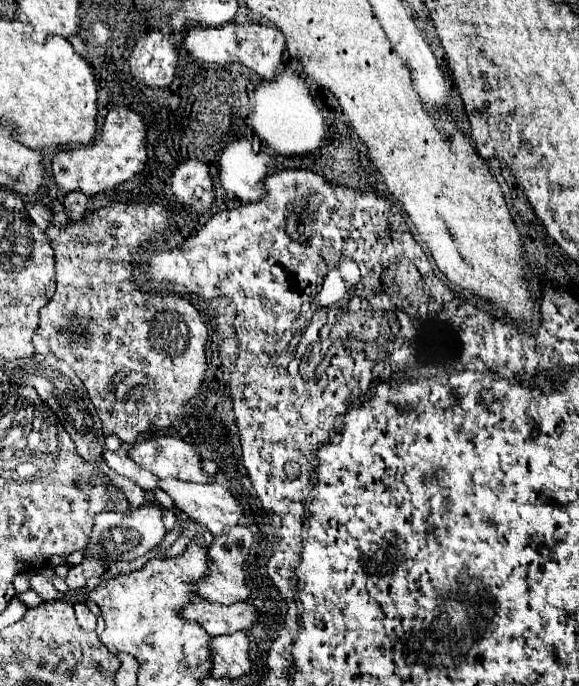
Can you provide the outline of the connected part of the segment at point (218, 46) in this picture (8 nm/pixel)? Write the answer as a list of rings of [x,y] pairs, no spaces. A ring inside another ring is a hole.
[[[224,23],[220,27],[194,27],[184,37],[184,47],[200,61],[206,63],[240,63],[254,73],[258,73],[264,79],[272,79],[276,73],[276,67],[280,65],[282,53],[284,53],[284,35],[276,27],[258,25],[258,23]]]

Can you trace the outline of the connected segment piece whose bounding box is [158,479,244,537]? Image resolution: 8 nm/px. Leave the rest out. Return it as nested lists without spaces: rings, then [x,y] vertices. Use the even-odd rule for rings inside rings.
[[[166,479],[166,481],[158,481],[158,487],[172,497],[176,509],[186,513],[190,519],[206,525],[214,537],[222,535],[224,527],[236,527],[244,521],[244,507],[238,503],[238,499],[230,491],[226,491],[218,483],[200,485],[200,483],[178,483],[174,479]]]

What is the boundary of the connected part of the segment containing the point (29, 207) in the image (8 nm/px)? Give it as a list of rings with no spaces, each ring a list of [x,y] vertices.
[[[26,203],[26,211],[30,215],[30,219],[42,229],[46,231],[52,225],[52,209],[48,209],[42,203]]]

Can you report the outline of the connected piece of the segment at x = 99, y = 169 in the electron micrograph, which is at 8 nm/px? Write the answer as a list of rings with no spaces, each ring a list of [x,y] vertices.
[[[122,105],[110,109],[104,119],[102,135],[98,141],[94,141],[88,147],[60,151],[52,159],[54,179],[58,183],[58,195],[64,197],[64,193],[70,193],[70,191],[96,195],[132,179],[134,175],[142,173],[146,167],[146,161],[148,161],[146,145],[148,145],[148,129],[142,113]]]

